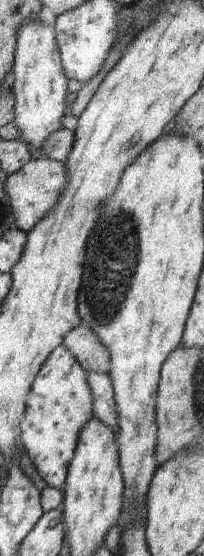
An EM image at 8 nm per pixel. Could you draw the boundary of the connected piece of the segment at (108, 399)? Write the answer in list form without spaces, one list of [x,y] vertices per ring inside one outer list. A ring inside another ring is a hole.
[[[87,371],[88,384],[92,391],[94,416],[99,418],[114,434],[118,432],[117,406],[110,377],[105,372]]]

